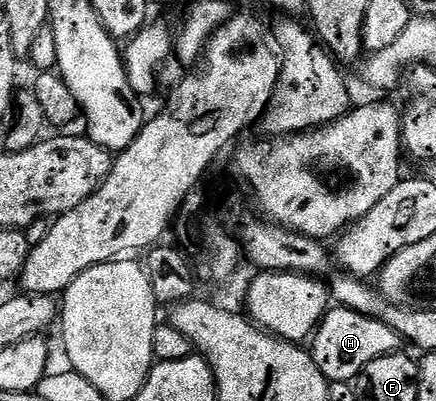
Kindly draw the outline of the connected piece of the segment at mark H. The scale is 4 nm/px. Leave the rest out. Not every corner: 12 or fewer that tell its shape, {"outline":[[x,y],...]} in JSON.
{"outline":[[328,308],[309,345],[328,382],[398,353],[393,327]]}

